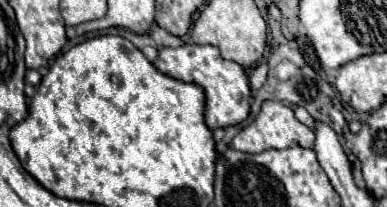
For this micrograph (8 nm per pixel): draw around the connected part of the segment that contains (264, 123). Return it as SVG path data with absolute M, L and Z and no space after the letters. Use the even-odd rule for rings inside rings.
M265 100L261 104L261 112L259 116L249 124L245 126L231 142L231 146L235 150L241 150L241 152L249 152L249 154L259 154L263 150L271 150L271 148L289 148L289 146L303 146L303 148L313 148L313 140L315 140L315 134L311 128L307 128L305 124L301 124L293 110L289 106L285 106L283 102L275 102L275 100Z

